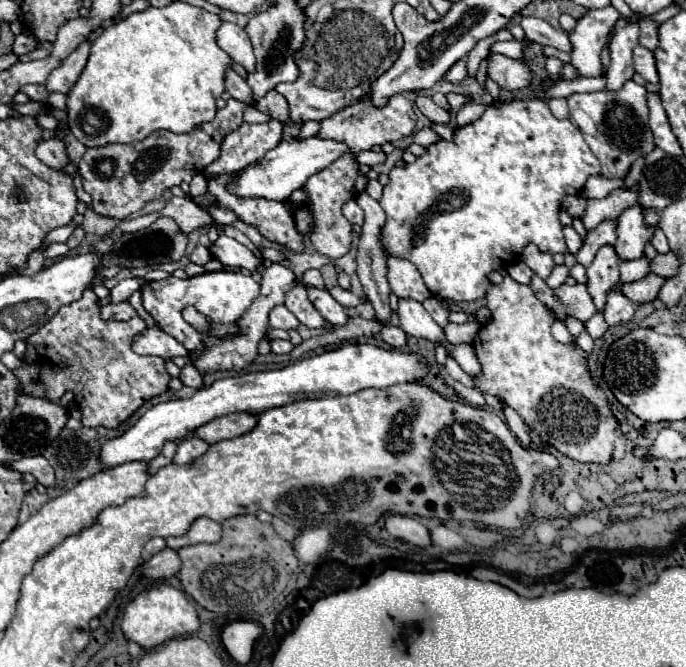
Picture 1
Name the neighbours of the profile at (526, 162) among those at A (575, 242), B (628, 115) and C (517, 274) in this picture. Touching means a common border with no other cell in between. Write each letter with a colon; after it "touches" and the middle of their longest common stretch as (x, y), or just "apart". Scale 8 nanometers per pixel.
A: touches (564, 239)
B: touches (595, 156)
C: touches (512, 262)

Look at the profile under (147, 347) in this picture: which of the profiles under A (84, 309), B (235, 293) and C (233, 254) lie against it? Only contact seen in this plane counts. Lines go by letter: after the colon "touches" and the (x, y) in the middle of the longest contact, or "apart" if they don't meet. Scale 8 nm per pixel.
A: touches (143, 354)
B: touches (174, 337)
C: apart

